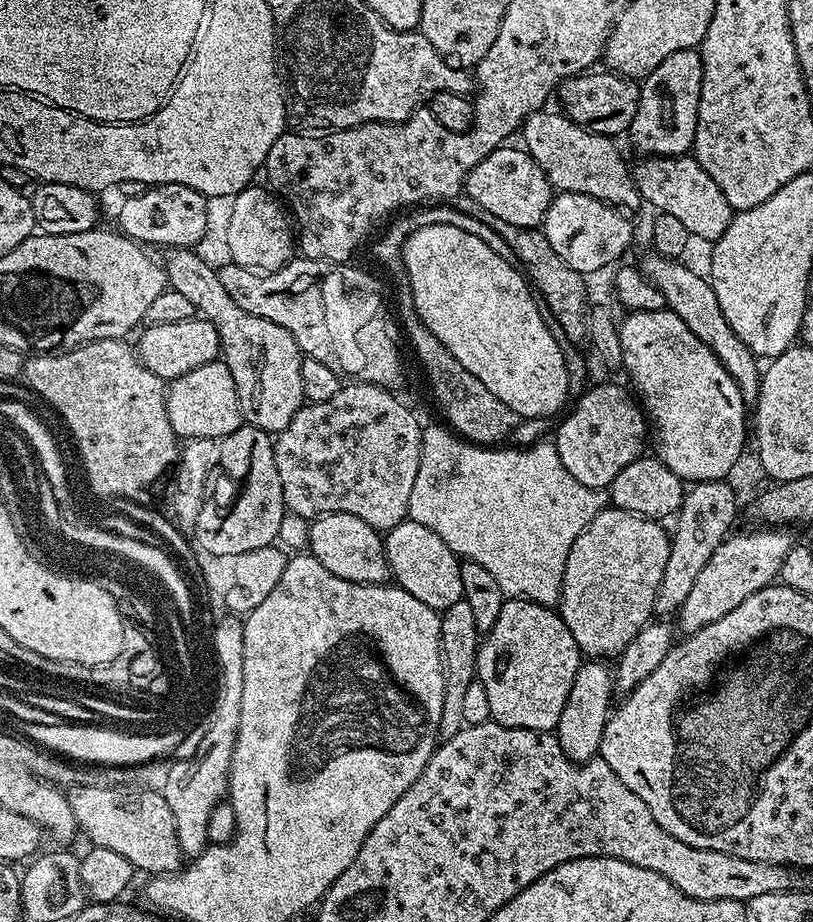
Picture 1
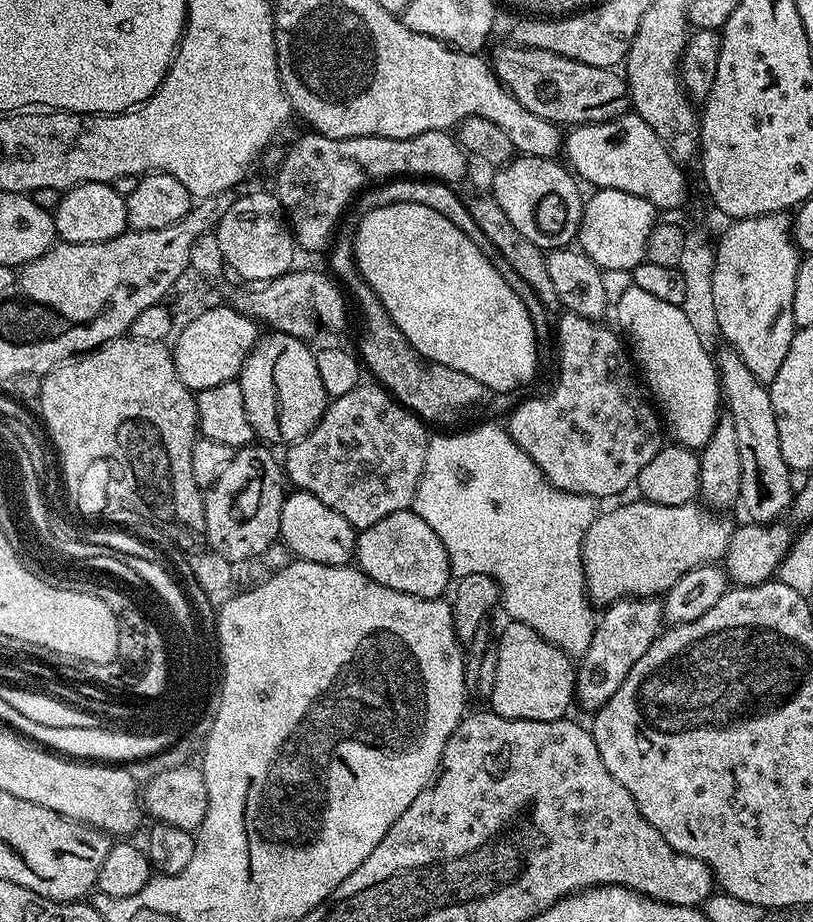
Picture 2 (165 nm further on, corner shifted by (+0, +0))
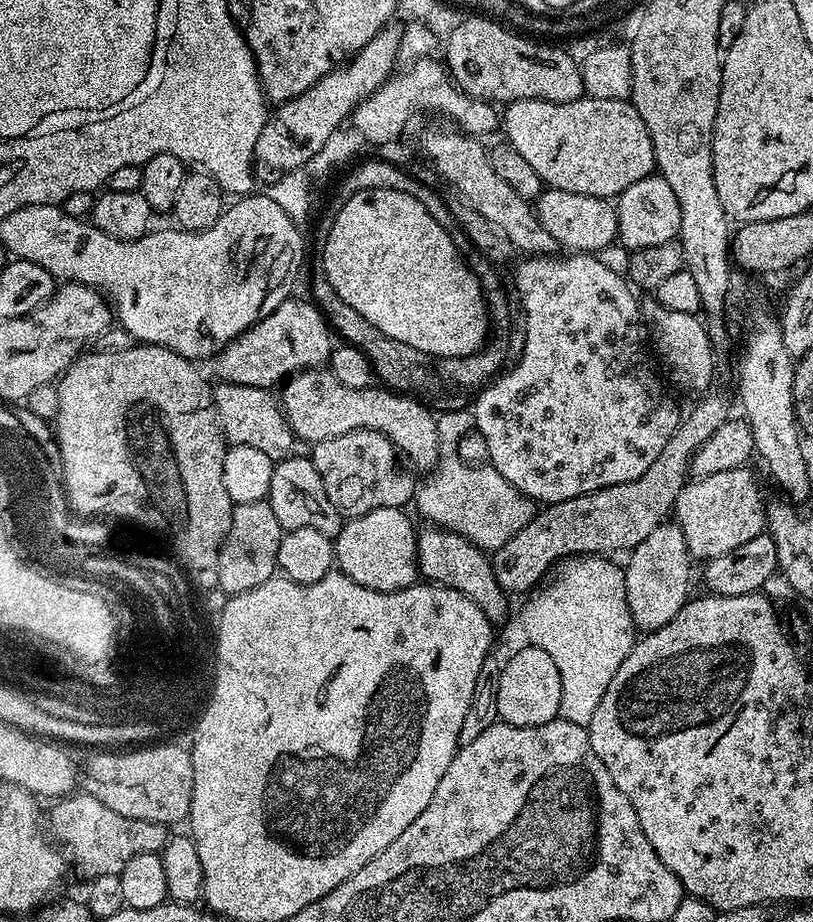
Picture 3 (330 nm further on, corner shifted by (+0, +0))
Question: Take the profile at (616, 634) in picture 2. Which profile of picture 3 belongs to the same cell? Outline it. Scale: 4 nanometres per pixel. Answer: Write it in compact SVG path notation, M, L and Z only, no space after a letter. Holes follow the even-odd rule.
M673 521L658 525L638 546L629 551L628 564L624 566L627 608L631 612L630 622L640 632L655 632L670 622L690 598L690 563L685 535Z

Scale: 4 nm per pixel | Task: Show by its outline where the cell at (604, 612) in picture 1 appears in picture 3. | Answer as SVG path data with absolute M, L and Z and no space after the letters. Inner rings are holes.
M745 466L721 470L718 474L692 478L685 483L676 499L674 523L685 535L689 556L707 562L738 550L742 542L750 542L750 538L758 538L765 531L766 499L750 469Z

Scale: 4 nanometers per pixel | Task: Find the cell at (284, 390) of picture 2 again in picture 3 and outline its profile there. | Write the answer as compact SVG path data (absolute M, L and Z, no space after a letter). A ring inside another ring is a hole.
M323 367L308 368L283 381L278 392L278 407L284 411L284 422L293 437L306 439L313 445L326 438L350 434L350 430L369 428L386 434L401 457L420 474L435 469L442 452L433 409L411 395L397 394L383 386L350 390L350 386L342 386L332 371Z

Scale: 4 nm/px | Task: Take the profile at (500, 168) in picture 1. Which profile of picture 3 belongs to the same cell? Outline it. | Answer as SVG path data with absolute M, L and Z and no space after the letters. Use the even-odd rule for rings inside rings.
M545 187L534 201L534 211L557 245L569 253L600 254L611 240L613 243L617 239L616 210L607 199Z

